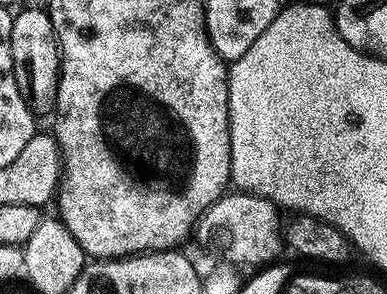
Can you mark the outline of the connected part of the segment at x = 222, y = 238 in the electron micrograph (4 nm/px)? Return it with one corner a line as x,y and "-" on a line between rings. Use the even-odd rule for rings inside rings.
231,191
207,208
201,218
201,229
203,225
204,235
223,252
221,257
224,262
235,267
267,267
282,258
279,256
283,253
283,241
285,245
284,230
283,233
279,230
279,213
276,205
264,197

